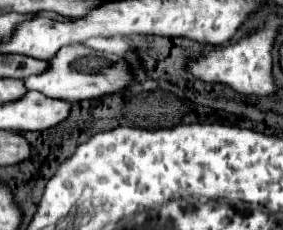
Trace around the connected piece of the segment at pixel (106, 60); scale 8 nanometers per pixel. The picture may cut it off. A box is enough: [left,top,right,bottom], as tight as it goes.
[23,44,131,102]

